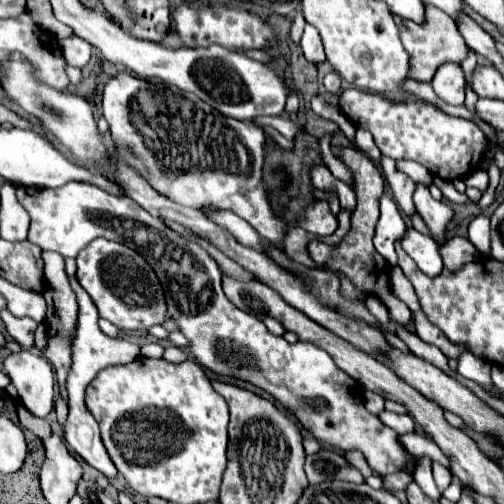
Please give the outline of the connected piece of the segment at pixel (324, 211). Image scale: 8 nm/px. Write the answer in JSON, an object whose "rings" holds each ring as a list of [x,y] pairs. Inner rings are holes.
{"rings":[[[318,200],[314,206],[308,206],[306,212],[298,218],[298,224],[314,236],[328,236],[338,228],[338,220],[326,200]]]}

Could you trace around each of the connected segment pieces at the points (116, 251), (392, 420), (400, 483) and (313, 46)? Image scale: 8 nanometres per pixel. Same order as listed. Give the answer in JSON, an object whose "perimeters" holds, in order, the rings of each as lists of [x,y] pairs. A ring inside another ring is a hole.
{"perimeters":[[[[96,238],[80,250],[76,262],[76,278],[92,296],[100,318],[106,318],[120,330],[148,330],[152,324],[162,324],[166,320],[162,286],[152,266],[132,248],[106,238]]],[[[384,410],[378,418],[382,418],[382,422],[384,422],[386,426],[390,426],[392,430],[396,430],[398,434],[414,432],[414,420],[412,420],[408,414],[394,414],[394,412]]],[[[394,472],[394,474],[386,474],[382,476],[382,490],[386,492],[398,492],[398,490],[406,490],[408,484],[414,482],[412,474],[406,472]]],[[[306,24],[304,28],[304,36],[300,40],[300,48],[306,56],[308,62],[312,64],[322,64],[326,58],[324,58],[324,48],[322,48],[322,40],[320,40],[320,34],[314,26]]]]}

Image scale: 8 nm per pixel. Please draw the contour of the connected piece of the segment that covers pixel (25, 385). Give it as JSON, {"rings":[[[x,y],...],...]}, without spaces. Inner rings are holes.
{"rings":[[[20,350],[4,358],[4,370],[14,384],[20,402],[40,418],[46,418],[54,406],[54,374],[40,354]]]}

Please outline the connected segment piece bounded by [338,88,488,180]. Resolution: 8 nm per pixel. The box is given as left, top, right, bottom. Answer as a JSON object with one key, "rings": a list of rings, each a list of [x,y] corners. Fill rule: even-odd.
{"rings":[[[348,88],[340,94],[338,106],[352,124],[372,132],[374,142],[384,156],[416,160],[442,180],[464,178],[468,176],[468,172],[480,168],[484,160],[488,140],[484,138],[484,132],[476,126],[476,122],[450,116],[430,102],[424,100],[394,102],[384,98],[382,94],[366,92],[360,88]]]}

